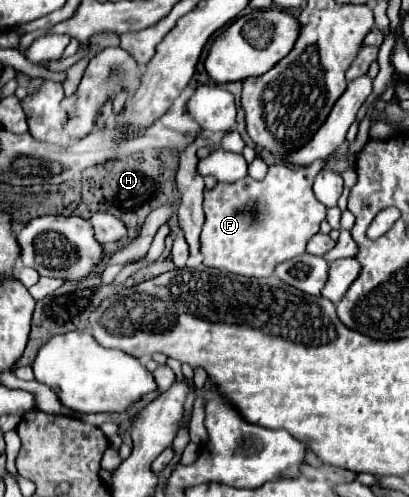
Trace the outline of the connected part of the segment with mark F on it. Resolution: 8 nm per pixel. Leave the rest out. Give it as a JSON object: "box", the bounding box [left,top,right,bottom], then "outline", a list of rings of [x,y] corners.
{"box":[201,158,327,278],"outline":[[[327,158],[301,168],[273,164],[261,182],[247,176],[233,184],[219,182],[215,188],[205,190],[205,224],[201,232],[203,264],[247,278],[265,278],[273,274],[277,264],[303,254],[311,236],[319,232],[319,224],[327,212],[311,188],[325,164]]]}

